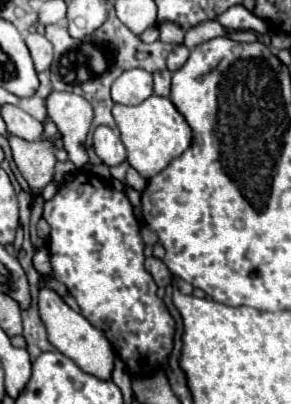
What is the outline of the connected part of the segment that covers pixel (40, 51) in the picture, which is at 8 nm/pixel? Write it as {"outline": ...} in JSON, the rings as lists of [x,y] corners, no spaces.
{"outline":[[[29,33],[25,37],[25,43],[27,43],[27,49],[29,49],[31,59],[35,63],[35,69],[45,71],[53,59],[53,45],[41,33]]]}

